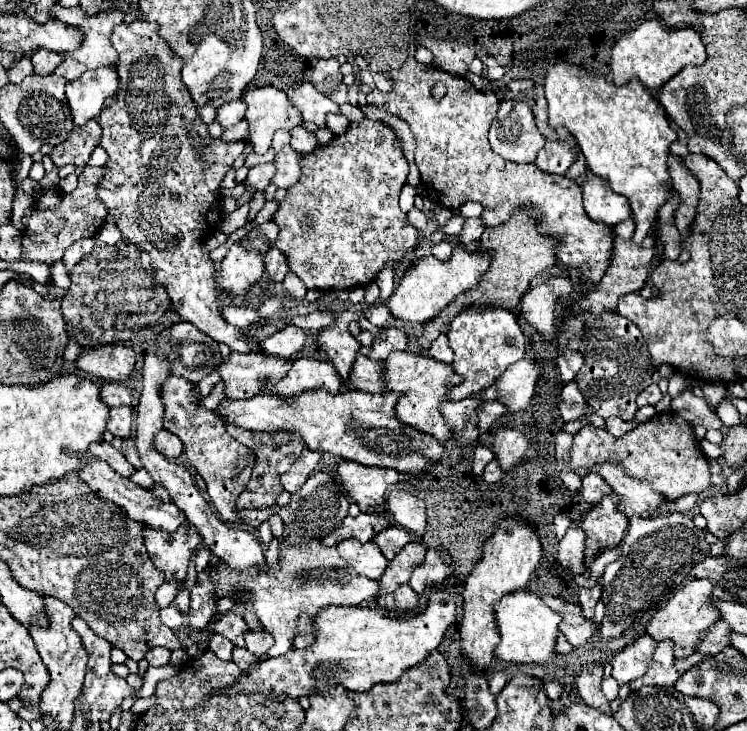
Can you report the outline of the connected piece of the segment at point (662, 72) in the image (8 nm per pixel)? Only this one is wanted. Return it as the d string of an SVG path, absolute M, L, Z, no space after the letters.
M658 20L642 22L636 30L624 34L612 48L612 82L616 86L628 84L630 78L640 78L646 88L660 88L672 76L676 76L686 64L702 64L706 50L700 34L694 28L668 28Z

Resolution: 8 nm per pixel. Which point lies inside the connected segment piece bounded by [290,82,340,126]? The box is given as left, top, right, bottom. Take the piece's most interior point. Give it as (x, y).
(313, 105)

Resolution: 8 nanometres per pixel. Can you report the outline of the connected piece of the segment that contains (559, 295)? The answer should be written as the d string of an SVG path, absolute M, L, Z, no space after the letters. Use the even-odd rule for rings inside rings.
M550 278L548 282L530 288L524 298L520 300L522 316L548 340L550 344L558 346L556 328L556 308L562 306L572 294L572 284L566 278Z

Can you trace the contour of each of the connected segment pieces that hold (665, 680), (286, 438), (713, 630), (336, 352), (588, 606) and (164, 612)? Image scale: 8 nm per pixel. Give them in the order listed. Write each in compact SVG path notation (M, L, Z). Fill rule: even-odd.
M668 640L658 642L646 674L642 678L636 678L634 682L630 682L630 688L640 690L642 686L672 686L680 678L680 672L674 668L672 650L674 650L672 642L668 642Z
M234 424L228 425L227 432L235 440L242 442L244 446L252 448L252 452L256 454L256 464L254 464L254 470L252 470L252 478L250 478L246 490L238 496L238 500L236 500L238 506L240 506L240 508L266 508L266 506L274 506L278 494L284 490L282 484L280 484L278 464L280 464L284 458L301 454L302 448L304 448L303 440L286 432L252 432L252 430L246 430Z
M714 622L714 626L710 626L710 630L706 630L706 638L702 638L702 642L698 642L694 652L710 654L710 656L722 652L722 648L730 646L728 634L730 634L730 630L728 630L726 622Z
M340 310L334 312L334 324L322 328L318 332L318 344L322 350L326 350L326 354L330 356L330 360L334 362L336 370L342 374L342 378L348 378L352 372L352 364L354 364L354 356L358 354L358 340L354 336L350 336L348 332L348 322L364 318L362 312L350 312L350 310Z
M580 588L580 606L582 606L582 616L592 618L594 616L594 606L600 600L600 588Z
M172 603L170 606L162 608L159 615L163 624L173 631L181 629L184 622L183 613L179 611L176 604Z

